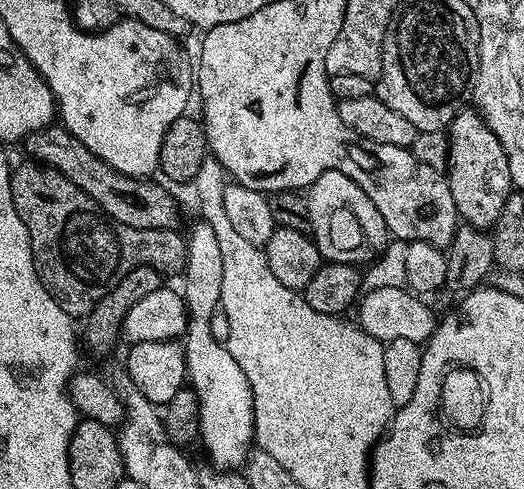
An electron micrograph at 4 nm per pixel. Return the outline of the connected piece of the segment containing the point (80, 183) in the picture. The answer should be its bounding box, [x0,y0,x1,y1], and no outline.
[24,126,178,228]

